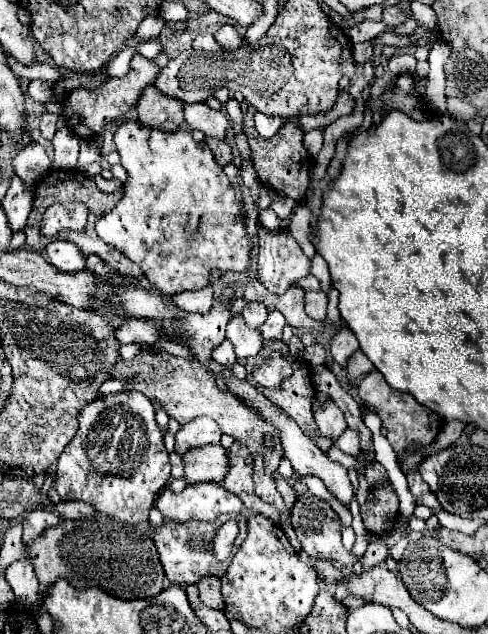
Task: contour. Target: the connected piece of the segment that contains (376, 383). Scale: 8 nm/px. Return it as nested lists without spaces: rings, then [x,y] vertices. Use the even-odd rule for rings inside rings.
[[[373,369],[369,375],[365,375],[363,379],[359,379],[359,381],[355,383],[355,391],[357,391],[359,399],[361,399],[365,405],[375,407],[375,413],[381,417],[383,425],[387,427],[387,439],[389,439],[391,447],[393,447],[395,453],[397,453],[397,459],[399,459],[399,463],[401,463],[401,469],[405,471],[405,469],[413,469],[415,465],[419,465],[423,457],[421,457],[419,453],[417,453],[417,455],[409,455],[409,445],[411,445],[411,443],[429,445],[429,443],[437,437],[437,433],[439,433],[441,425],[443,425],[443,419],[441,419],[437,413],[433,413],[431,409],[427,409],[425,405],[417,403],[409,393],[391,389],[391,387],[387,385],[385,377],[383,377],[377,369]]]

